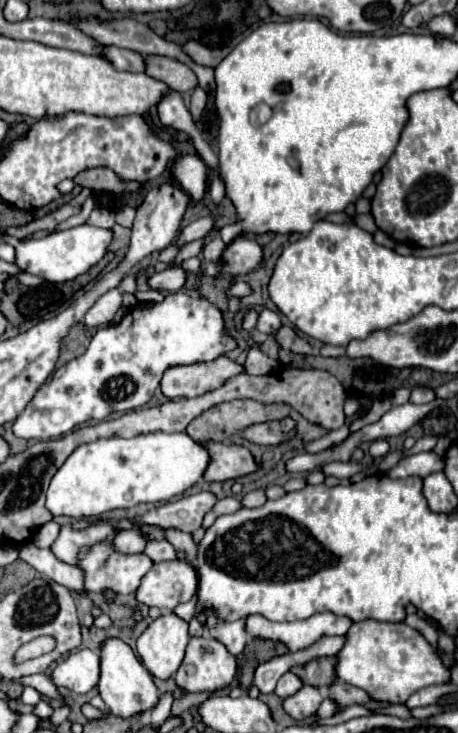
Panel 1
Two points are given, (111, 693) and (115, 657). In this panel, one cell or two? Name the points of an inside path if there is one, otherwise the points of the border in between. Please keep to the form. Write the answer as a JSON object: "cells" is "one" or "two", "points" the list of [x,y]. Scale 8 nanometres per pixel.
{"cells":"one","points":[[116,675]]}

